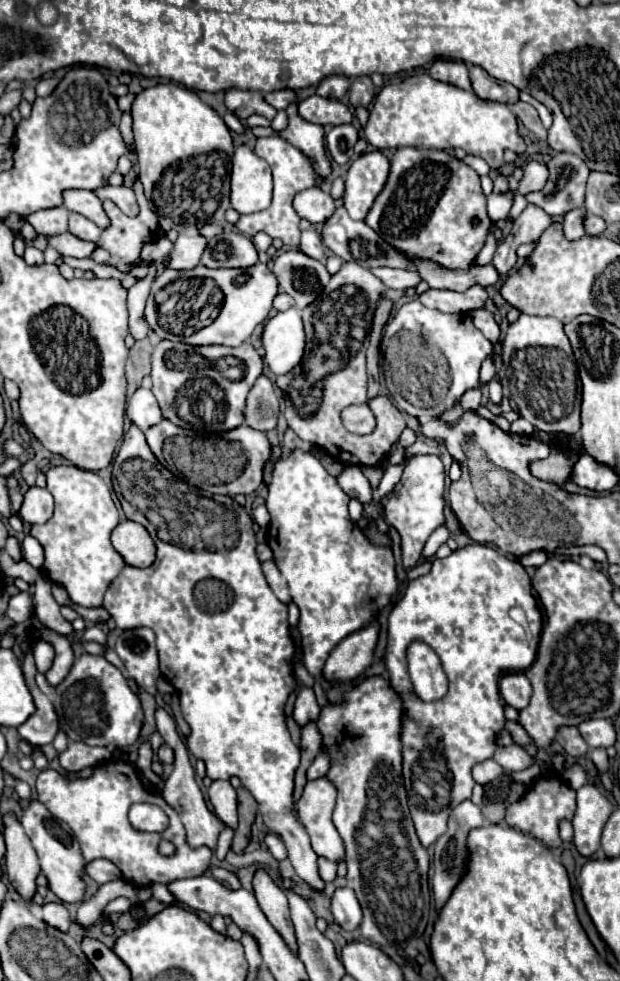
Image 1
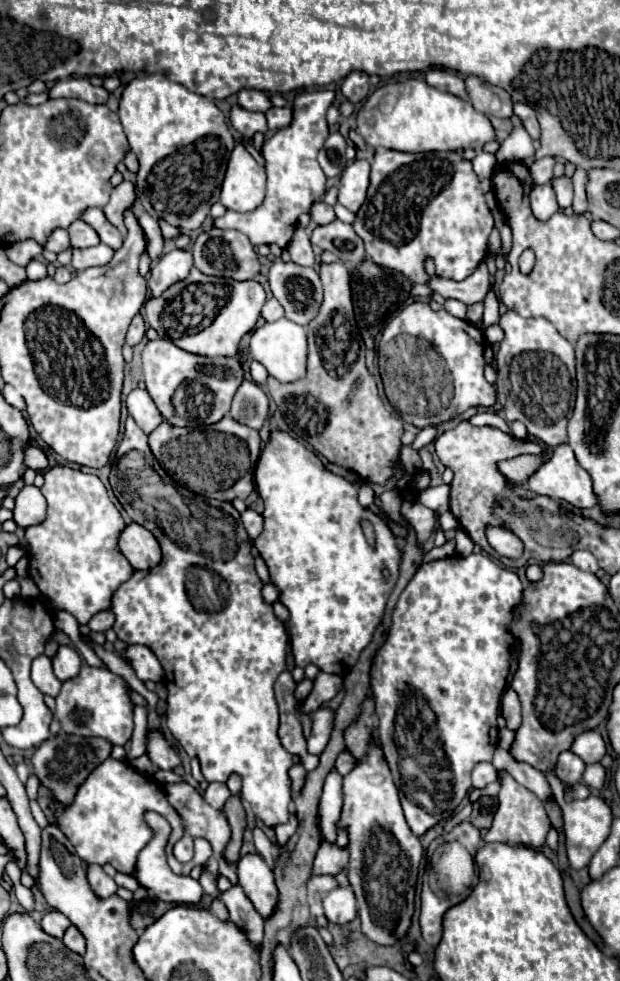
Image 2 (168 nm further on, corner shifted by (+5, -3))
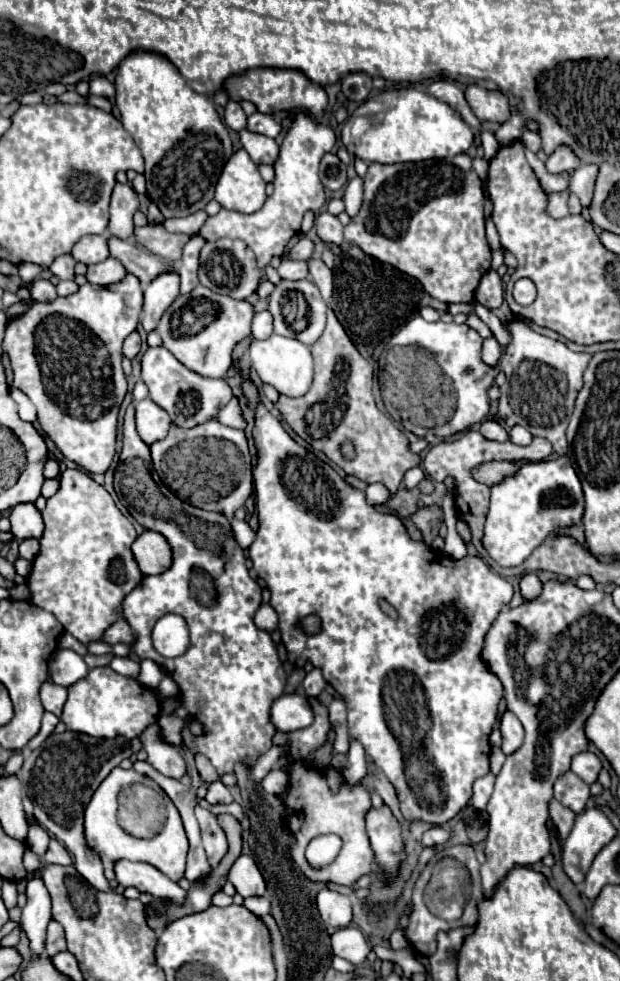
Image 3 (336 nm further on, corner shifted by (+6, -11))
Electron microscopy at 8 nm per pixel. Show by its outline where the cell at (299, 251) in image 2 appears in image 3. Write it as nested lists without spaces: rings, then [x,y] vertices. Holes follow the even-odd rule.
[[[283,260],[281,266],[277,268],[277,272],[279,272],[281,278],[301,280],[301,278],[307,278],[309,264],[305,260]]]

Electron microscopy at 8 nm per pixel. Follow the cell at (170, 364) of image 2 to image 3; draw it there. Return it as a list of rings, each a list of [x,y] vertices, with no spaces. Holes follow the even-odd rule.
[[[165,346],[159,348],[147,348],[143,354],[143,370],[141,370],[141,380],[149,388],[149,398],[161,406],[171,422],[179,428],[193,428],[199,424],[205,424],[207,420],[215,418],[219,410],[233,398],[233,392],[229,384],[221,378],[205,378],[187,366],[183,366]]]

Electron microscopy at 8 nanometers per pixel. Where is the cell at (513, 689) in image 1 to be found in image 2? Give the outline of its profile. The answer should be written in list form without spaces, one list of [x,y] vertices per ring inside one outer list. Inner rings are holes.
[[[510,688],[504,696],[502,696],[502,716],[506,718],[506,724],[510,730],[518,730],[520,728],[520,700],[516,696],[516,692]]]

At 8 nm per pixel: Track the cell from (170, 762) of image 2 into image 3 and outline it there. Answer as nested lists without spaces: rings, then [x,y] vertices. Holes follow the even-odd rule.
[[[153,722],[151,726],[147,726],[141,736],[139,736],[143,750],[147,752],[147,762],[159,770],[163,776],[169,778],[181,778],[185,774],[185,762],[179,754],[179,750],[163,740],[163,732],[161,726],[157,722]]]

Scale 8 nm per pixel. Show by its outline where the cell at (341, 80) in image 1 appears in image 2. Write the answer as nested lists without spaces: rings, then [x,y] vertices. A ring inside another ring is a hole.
[[[328,90],[296,94],[294,104],[292,104],[292,112],[294,112],[292,122],[284,130],[278,130],[274,136],[270,136],[264,142],[264,148],[262,148],[262,156],[266,160],[266,174],[268,174],[268,188],[266,188],[264,202],[256,210],[246,212],[246,214],[234,212],[234,210],[226,210],[224,216],[214,218],[214,228],[240,230],[240,232],[244,232],[250,238],[250,242],[254,246],[262,246],[262,244],[278,244],[280,248],[288,246],[288,242],[292,240],[292,234],[296,230],[298,216],[302,212],[308,212],[312,202],[322,200],[322,196],[326,192],[326,176],[324,176],[316,156],[318,156],[318,150],[324,146],[324,142],[328,138],[328,132],[330,132],[328,130],[328,122],[326,122],[326,110],[332,104],[332,100],[334,100],[334,92],[328,92]]]

